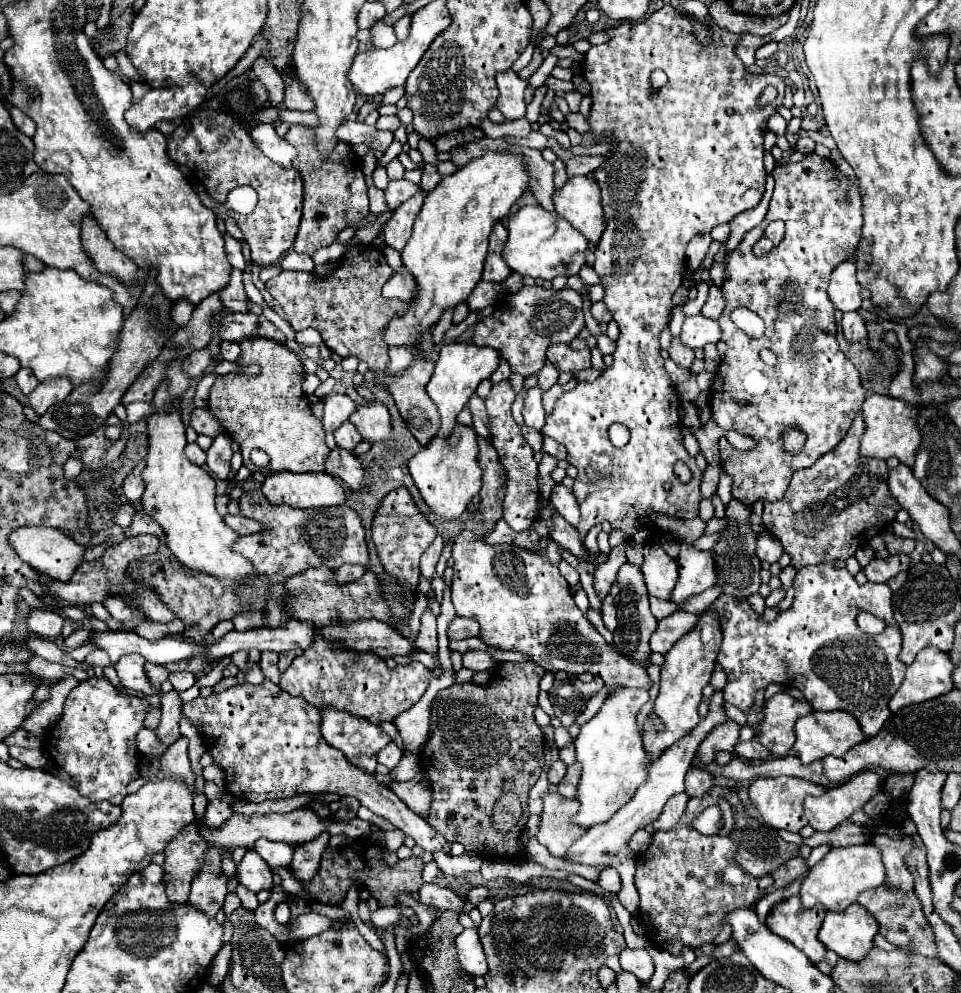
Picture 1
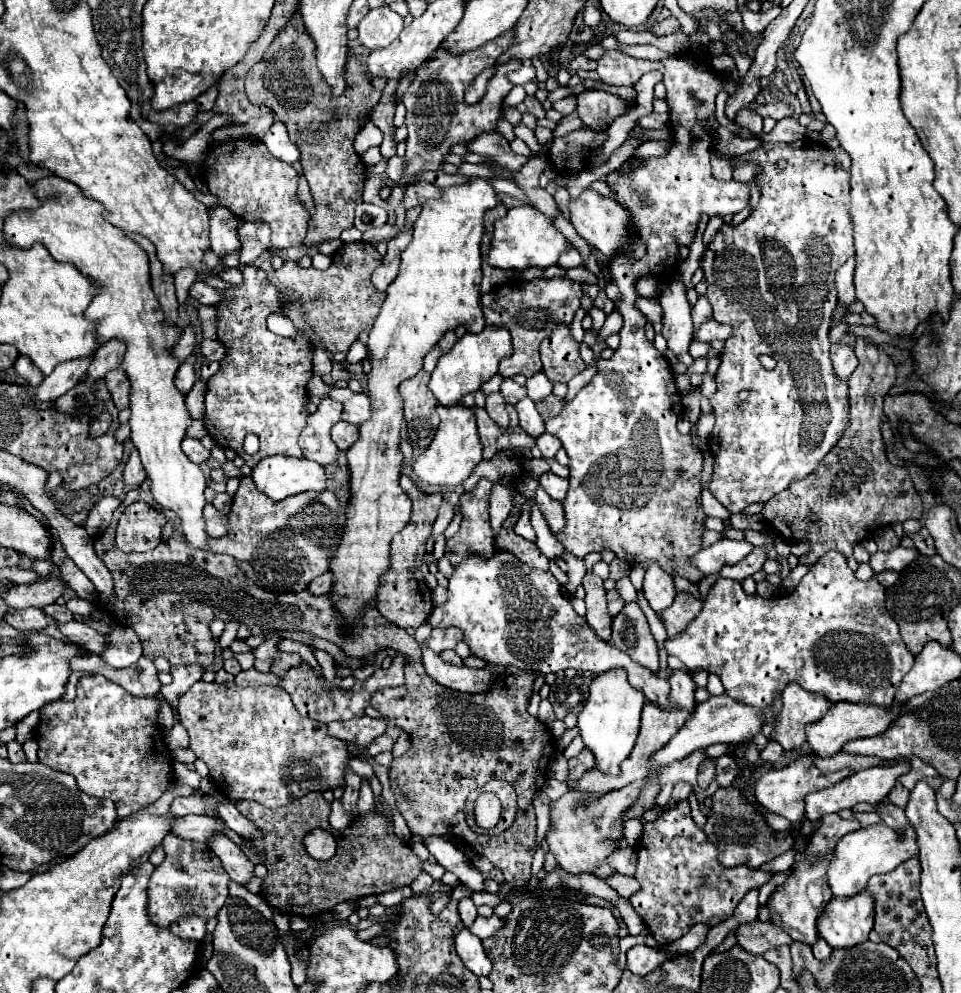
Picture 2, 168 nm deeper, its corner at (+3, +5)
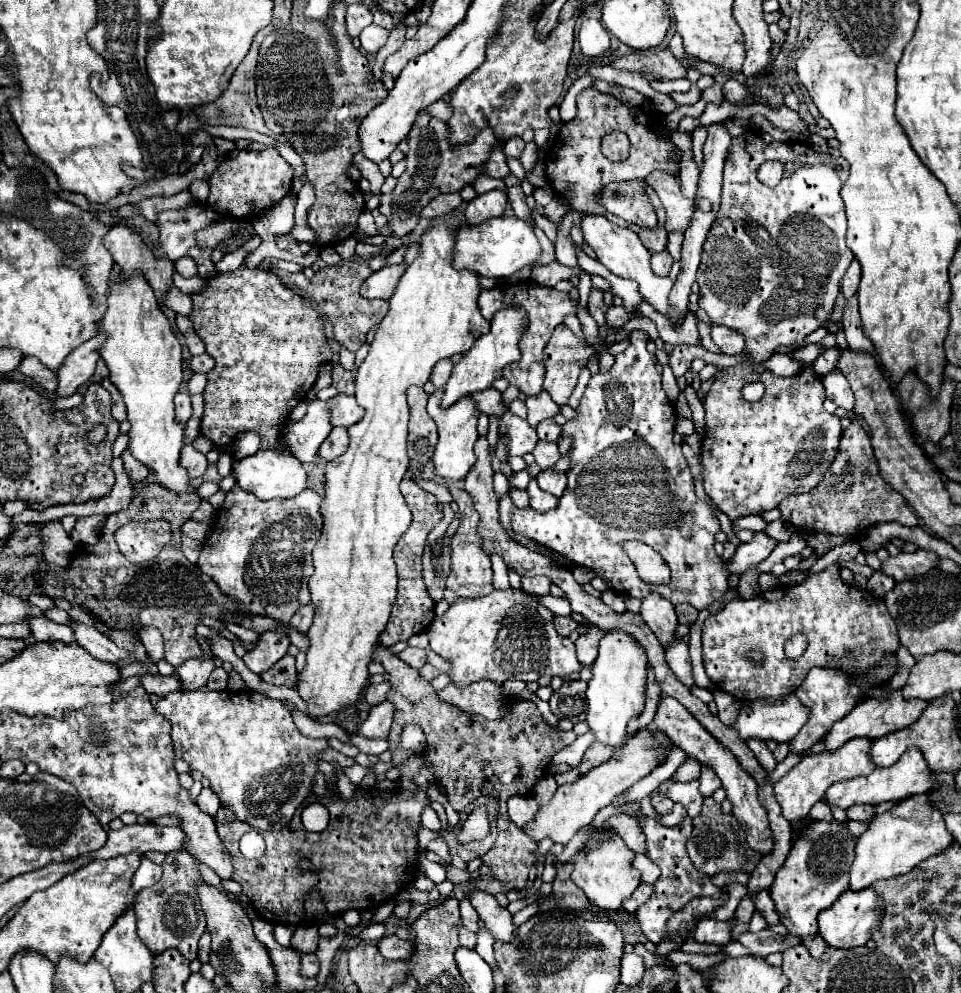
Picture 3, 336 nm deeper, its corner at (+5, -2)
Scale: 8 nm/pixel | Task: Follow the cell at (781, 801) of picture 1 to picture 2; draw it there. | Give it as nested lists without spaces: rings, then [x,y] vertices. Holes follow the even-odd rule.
[[[803,755],[799,759],[795,759],[791,765],[783,767],[783,769],[771,769],[767,771],[757,783],[755,783],[755,795],[757,795],[757,801],[767,807],[771,813],[775,815],[781,815],[785,819],[789,819],[791,823],[795,821],[801,821],[803,819],[803,813],[805,813],[805,795],[807,793],[813,793],[813,791],[819,791],[819,789],[825,789],[825,787],[831,787],[835,783],[839,783],[841,779],[845,779],[847,775],[851,775],[853,771],[851,769],[841,769],[841,771],[835,771],[835,773],[821,773],[815,763],[813,763],[813,757],[811,755]]]

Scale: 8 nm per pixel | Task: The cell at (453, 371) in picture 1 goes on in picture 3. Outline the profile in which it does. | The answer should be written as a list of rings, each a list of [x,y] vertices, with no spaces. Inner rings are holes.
[[[507,308],[495,314],[495,318],[491,320],[491,330],[487,334],[483,334],[469,352],[463,354],[463,358],[453,366],[451,378],[447,380],[447,384],[443,386],[443,398],[441,398],[441,408],[449,408],[453,406],[457,400],[461,400],[463,396],[471,396],[475,392],[487,390],[491,388],[491,384],[501,378],[501,370],[507,364],[513,364],[521,358],[521,352],[517,348],[517,342],[523,334],[525,328],[525,312],[519,308]]]

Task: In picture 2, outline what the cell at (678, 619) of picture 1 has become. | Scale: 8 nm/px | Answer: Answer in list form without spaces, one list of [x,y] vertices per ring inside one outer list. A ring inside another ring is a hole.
[[[839,551],[825,553],[789,595],[763,599],[761,595],[745,595],[739,581],[717,579],[699,617],[687,625],[685,633],[667,639],[665,649],[669,655],[679,657],[691,671],[705,669],[719,675],[727,695],[759,711],[771,705],[773,695],[781,693],[787,683],[799,683],[811,693],[827,695],[833,703],[849,701],[889,707],[903,675],[913,667],[915,659],[903,645],[897,621],[885,609],[885,589],[877,579],[859,581]]]

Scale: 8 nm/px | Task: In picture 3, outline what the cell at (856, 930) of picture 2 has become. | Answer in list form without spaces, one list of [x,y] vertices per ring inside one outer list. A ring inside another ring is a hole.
[[[865,888],[865,892],[845,890],[831,908],[825,908],[819,914],[819,934],[833,948],[857,948],[865,946],[871,938],[871,932],[879,926],[883,916],[883,900],[873,892],[873,888]]]

